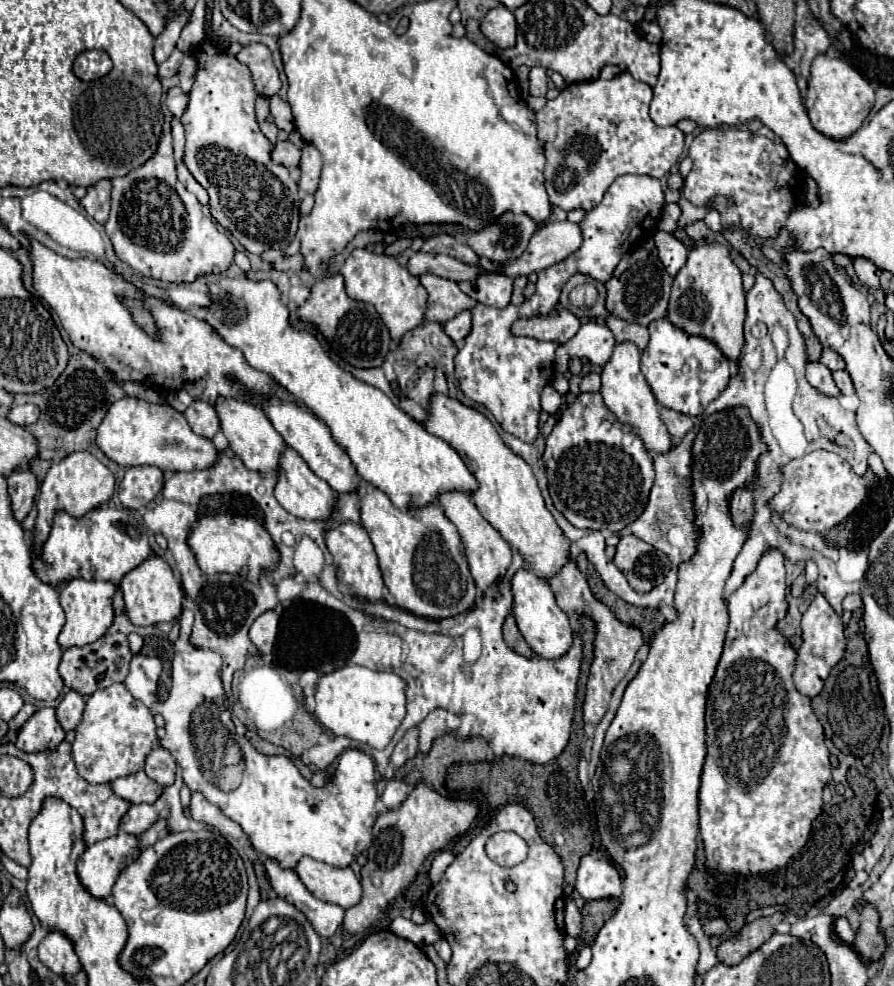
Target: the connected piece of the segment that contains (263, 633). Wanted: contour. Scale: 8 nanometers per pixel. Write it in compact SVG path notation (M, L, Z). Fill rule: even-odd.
M265 611L251 625L249 637L255 643L255 647L259 649L259 653L267 655L273 651L273 645L277 639L277 625L279 625L279 615L275 611Z

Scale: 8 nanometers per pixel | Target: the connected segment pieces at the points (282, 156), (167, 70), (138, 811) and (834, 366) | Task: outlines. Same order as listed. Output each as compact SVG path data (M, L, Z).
M277 141L273 145L273 151L271 151L273 163L279 163L283 167L295 167L299 165L299 157L301 157L301 151L291 141Z
M175 49L173 55L171 55L165 63L159 65L159 77L161 77L161 79L169 79L169 77L177 75L179 65L181 65L181 59L183 59L183 53L181 53L179 49Z
M139 803L139 805L131 805L131 809L127 811L127 815L121 819L121 829L131 833L131 835L141 835L145 833L155 821L159 819L157 811L153 805L149 803Z
M823 349L823 355L821 355L821 363L825 365L825 367L829 367L831 371L839 371L839 369L845 369L845 363L843 363L843 359L835 353L835 351L831 351L831 349Z

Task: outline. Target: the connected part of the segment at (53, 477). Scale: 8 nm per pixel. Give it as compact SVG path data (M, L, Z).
M75 451L55 463L49 471L47 477L41 483L41 493L37 499L37 521L35 521L35 545L41 547L41 543L47 539L49 529L51 529L51 519L57 509L67 511L73 517L83 517L87 511L107 503L115 491L115 477L113 473L91 453L87 451Z

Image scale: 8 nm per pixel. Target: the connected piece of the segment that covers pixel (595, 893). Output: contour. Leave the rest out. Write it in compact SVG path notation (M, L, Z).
M591 853L583 855L577 871L575 889L585 901L619 897L621 887L621 877L609 859L601 859Z

